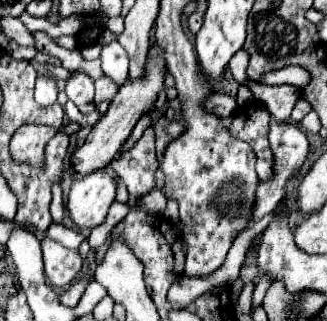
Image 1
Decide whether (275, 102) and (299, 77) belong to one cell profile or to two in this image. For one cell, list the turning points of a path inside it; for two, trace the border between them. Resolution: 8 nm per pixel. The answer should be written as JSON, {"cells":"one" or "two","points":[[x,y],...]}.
{"cells":"two","points":[[259,82],[270,86],[289,84],[293,85],[294,88],[297,88],[299,91],[301,91]]}

